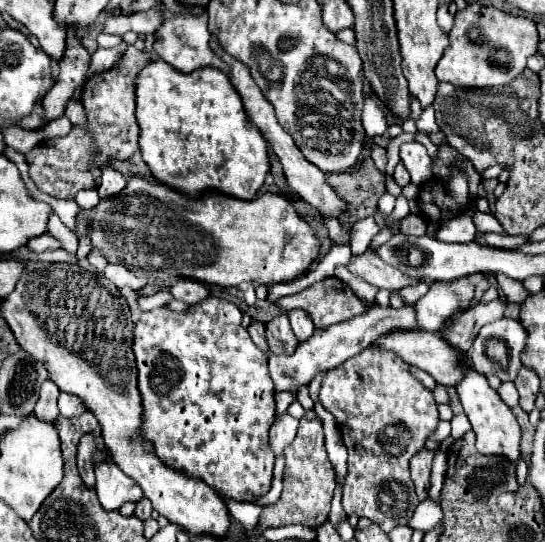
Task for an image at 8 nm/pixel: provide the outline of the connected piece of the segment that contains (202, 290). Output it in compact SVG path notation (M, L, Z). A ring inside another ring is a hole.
M179 279L169 291L175 299L185 301L187 305L195 305L195 303L203 301L205 297L209 297L209 289L203 283L189 281L189 279Z

